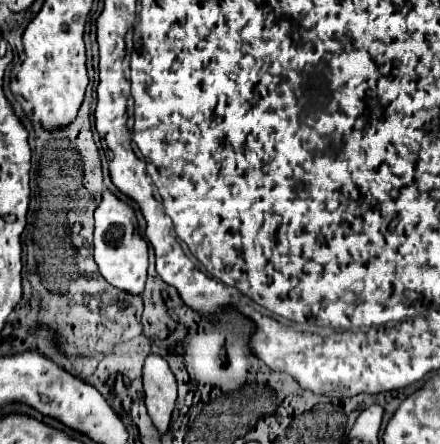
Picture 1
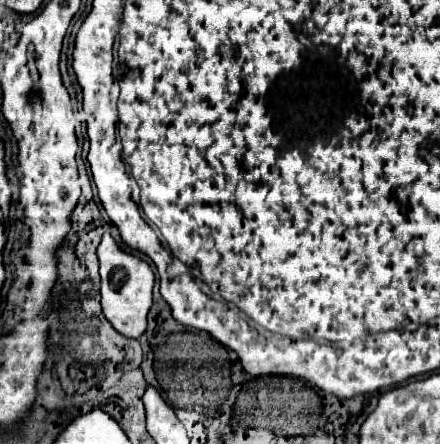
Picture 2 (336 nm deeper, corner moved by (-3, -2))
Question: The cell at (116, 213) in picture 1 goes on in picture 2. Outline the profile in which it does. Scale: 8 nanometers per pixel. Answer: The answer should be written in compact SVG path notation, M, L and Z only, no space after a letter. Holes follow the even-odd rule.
M110 233L102 235L98 245L98 261L100 261L100 297L102 297L102 311L104 317L126 337L140 337L146 331L146 315L152 307L152 287L154 287L154 273L150 265L118 247Z

